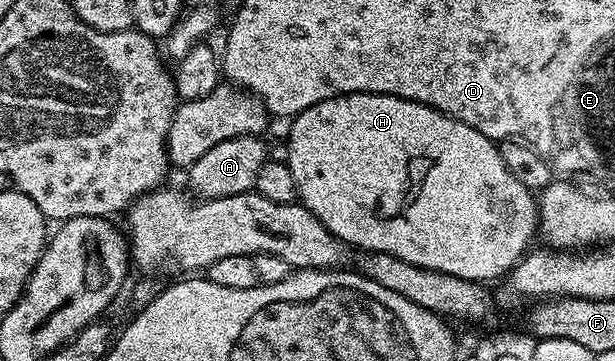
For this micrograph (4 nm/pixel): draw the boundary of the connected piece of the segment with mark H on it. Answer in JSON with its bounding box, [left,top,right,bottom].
[284,91,539,281]

